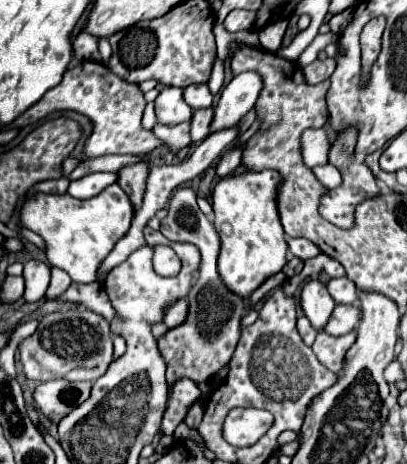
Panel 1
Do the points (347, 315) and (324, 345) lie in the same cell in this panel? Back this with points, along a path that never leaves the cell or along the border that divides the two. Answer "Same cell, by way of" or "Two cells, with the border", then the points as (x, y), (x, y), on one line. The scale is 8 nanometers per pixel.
Two cells, with the border (325, 331), (326, 333), (329, 333), (331, 336), (344, 336), (349, 332), (356, 331)

